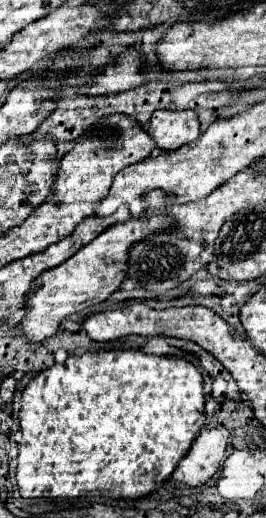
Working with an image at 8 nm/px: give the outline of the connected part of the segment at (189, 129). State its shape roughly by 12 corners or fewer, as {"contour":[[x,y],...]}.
{"contour":[[155,110],[149,136],[161,150],[199,138],[193,110]]}

